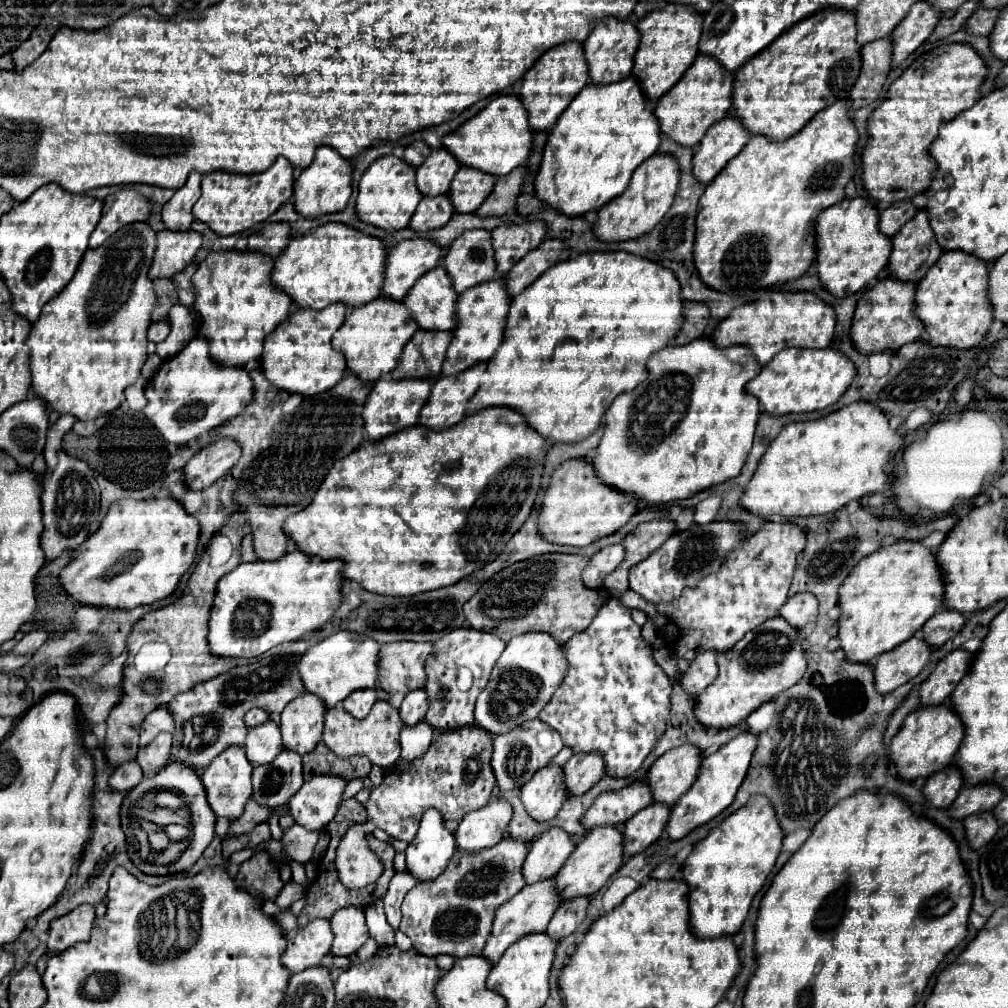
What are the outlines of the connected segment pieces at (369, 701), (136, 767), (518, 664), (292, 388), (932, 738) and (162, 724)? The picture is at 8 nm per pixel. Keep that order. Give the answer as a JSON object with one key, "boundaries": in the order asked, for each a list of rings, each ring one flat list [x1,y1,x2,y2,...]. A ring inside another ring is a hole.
{"boundaries":[[[362,688,362,690,354,690,348,700,342,702,344,710,348,710,354,718,364,718,370,708,376,702,376,690,374,688]],[[128,760,114,770,114,774,110,778,110,786,114,790,130,790,136,784,140,784,142,778,144,778,144,772,142,772,140,764,136,760]],[[528,632,514,636,496,662,488,686,476,700,476,726,492,734,504,734,508,728,514,728,524,720,538,718,562,684,564,672,568,672,566,644,558,642,548,632]],[[330,304,328,308,316,312,312,308,294,310,272,334,264,340,262,370,268,380,288,392,298,392,302,396,320,394,336,382,342,380,346,372,346,358,332,346,332,334,340,328,346,318,346,304]],[[946,704,922,706,906,716,900,732,892,740,888,758,896,762,898,776,902,780,928,778,932,772,940,772,940,768,946,768,952,762,962,740,964,740,964,724,950,706]],[[166,706,156,708,154,712,150,712,146,716,146,722,142,724,142,732,140,732,140,748,148,746,160,732,174,732,176,724,174,724,174,716]]]}

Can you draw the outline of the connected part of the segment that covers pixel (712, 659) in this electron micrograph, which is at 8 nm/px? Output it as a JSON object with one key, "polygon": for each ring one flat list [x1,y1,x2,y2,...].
{"polygon":[[706,650,696,654,696,658,690,662,690,668,682,674,680,682,692,696,698,696,704,692,718,676,718,664,716,664,718,652]]}

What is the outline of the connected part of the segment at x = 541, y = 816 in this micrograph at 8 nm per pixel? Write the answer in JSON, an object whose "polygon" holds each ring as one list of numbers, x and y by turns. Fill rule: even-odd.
{"polygon":[[548,764,522,788,522,802,534,820,552,820,568,798,564,770]]}

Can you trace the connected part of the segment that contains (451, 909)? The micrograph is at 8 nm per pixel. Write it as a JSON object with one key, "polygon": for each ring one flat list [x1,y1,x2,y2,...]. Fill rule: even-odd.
{"polygon":[[504,836,496,846,484,848,476,854,456,852,452,856,448,868,436,880,420,882,416,888,412,888,406,894,406,898,402,902,400,930,414,942,414,948,418,952,424,952,428,956,438,956,438,954,454,956,456,954,458,958,462,958,462,956,482,954,482,948,492,932,496,908,502,906,504,902,508,902,512,896,516,896,526,886,524,876,522,876,522,864,524,864,528,850,530,850,530,842,516,840,512,836]]}

